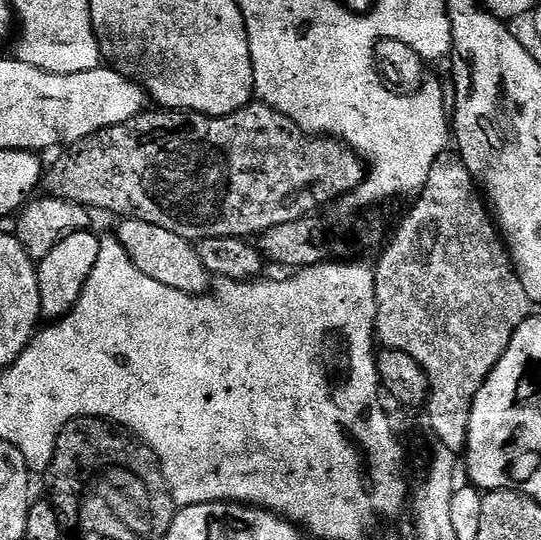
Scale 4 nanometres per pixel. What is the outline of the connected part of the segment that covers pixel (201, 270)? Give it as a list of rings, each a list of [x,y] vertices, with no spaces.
[[[130,217],[122,220],[120,224],[121,226],[115,229],[115,235],[127,251],[131,261],[135,263],[135,267],[139,267],[139,271],[143,271],[143,275],[155,279],[155,283],[163,283],[163,287],[175,287],[175,291],[194,295],[205,295],[210,292],[211,274],[203,263],[203,259],[199,259],[194,242],[183,239],[183,235],[175,235],[175,231],[167,231],[164,227],[155,227],[155,223],[147,223],[143,219]]]

